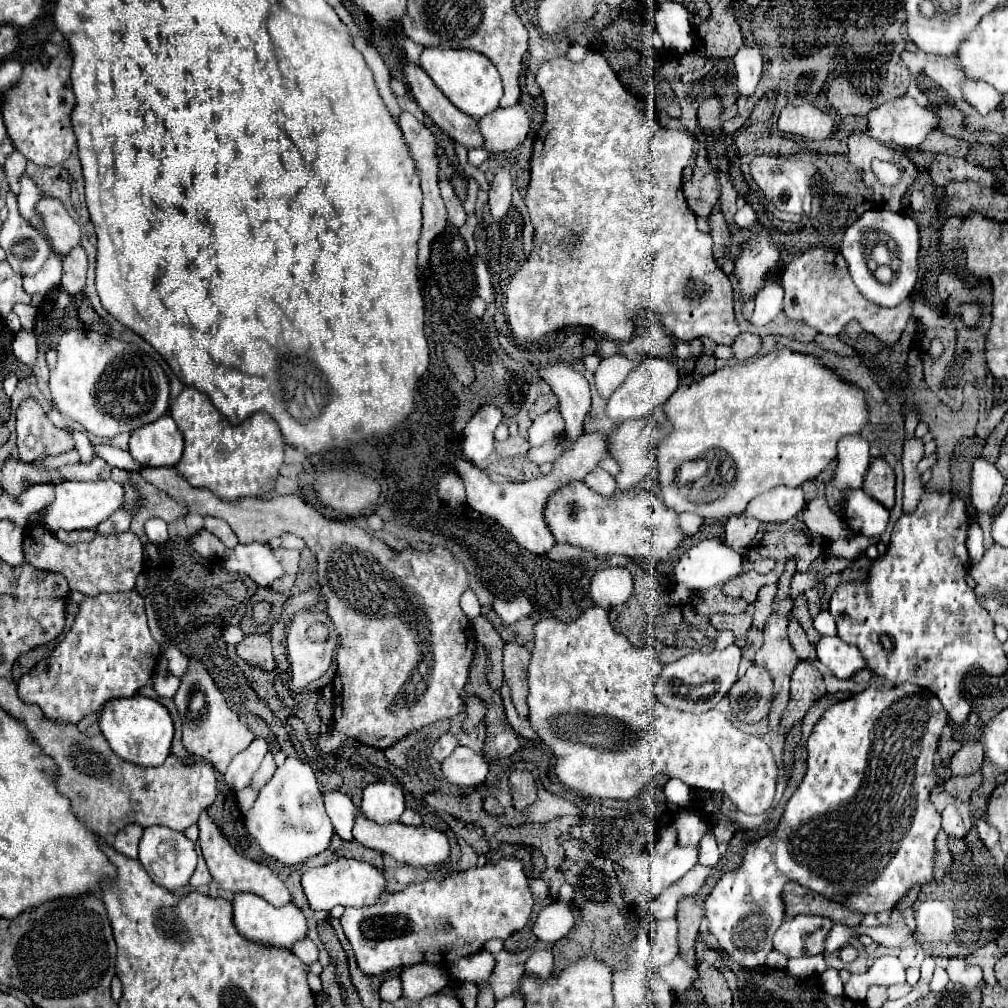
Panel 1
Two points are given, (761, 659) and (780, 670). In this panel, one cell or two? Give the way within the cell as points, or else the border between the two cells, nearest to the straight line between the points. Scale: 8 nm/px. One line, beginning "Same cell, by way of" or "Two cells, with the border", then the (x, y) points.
Same cell, by way of (774, 660)

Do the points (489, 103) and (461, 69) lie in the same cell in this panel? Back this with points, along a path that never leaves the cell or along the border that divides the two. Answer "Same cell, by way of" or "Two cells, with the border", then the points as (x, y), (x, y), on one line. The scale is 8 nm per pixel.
Same cell, by way of (483, 94)

